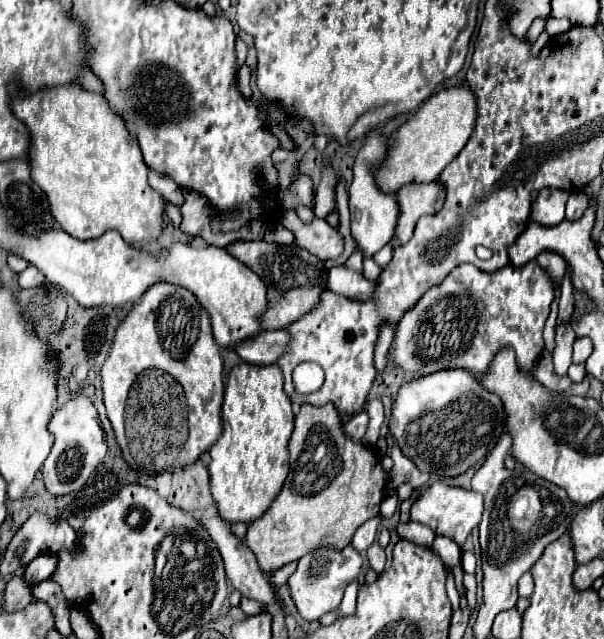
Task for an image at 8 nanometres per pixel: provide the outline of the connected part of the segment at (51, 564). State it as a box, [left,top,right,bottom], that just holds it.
[22,554,56,584]

